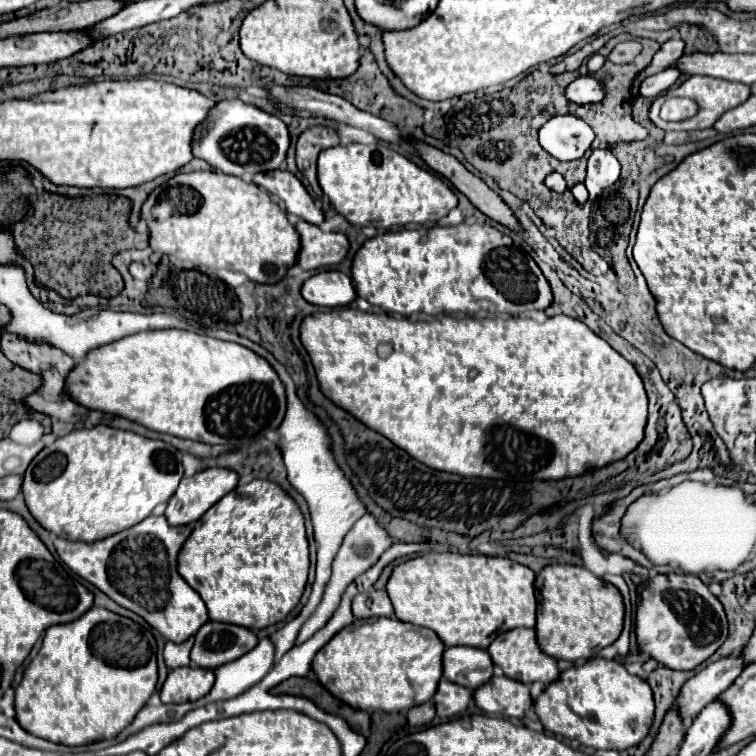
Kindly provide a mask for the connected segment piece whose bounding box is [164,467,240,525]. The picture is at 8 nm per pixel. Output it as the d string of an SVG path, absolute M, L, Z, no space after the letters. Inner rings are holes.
M208 467L192 477L184 477L168 501L166 519L172 525L196 523L214 503L238 487L240 477L230 469Z

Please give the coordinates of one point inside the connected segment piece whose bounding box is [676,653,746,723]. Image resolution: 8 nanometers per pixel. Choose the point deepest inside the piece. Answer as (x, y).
(705, 686)

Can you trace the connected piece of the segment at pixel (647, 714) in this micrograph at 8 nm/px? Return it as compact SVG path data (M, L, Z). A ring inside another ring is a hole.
M594 657L562 671L560 677L536 699L534 709L544 729L552 733L578 739L582 745L592 749L624 751L638 745L648 735L654 719L654 695L648 683L630 675L620 661ZM594 693L598 693L596 703ZM628 721L636 721L636 729L630 729Z

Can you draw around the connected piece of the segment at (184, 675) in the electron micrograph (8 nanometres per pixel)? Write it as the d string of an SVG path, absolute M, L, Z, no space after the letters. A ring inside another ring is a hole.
M196 665L178 667L168 673L166 683L160 689L162 703L184 703L204 697L214 685L214 671L200 669Z

